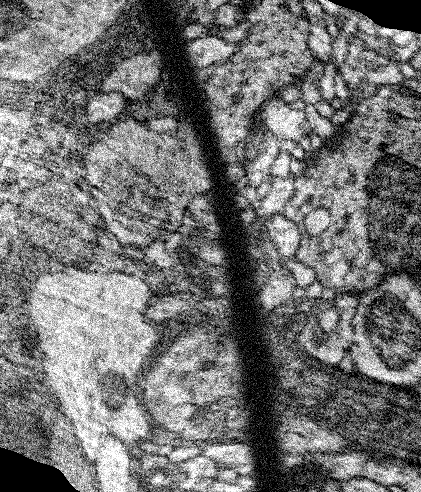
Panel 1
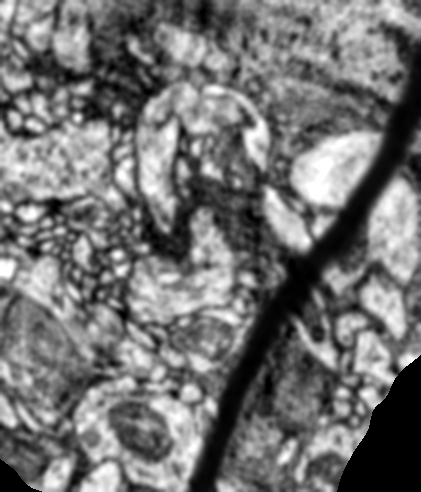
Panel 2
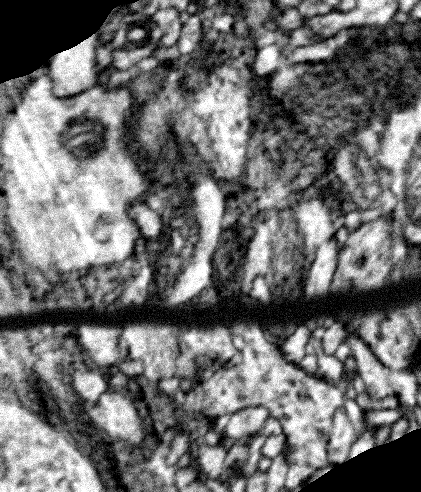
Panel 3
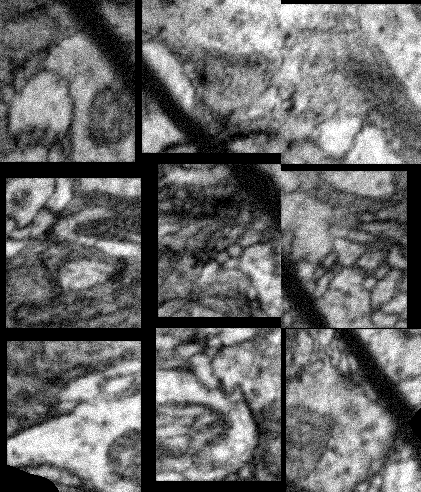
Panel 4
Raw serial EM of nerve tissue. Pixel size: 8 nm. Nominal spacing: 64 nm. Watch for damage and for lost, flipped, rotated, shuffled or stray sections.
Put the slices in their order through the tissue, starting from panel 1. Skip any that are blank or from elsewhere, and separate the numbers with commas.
1, 3, 4, 2

